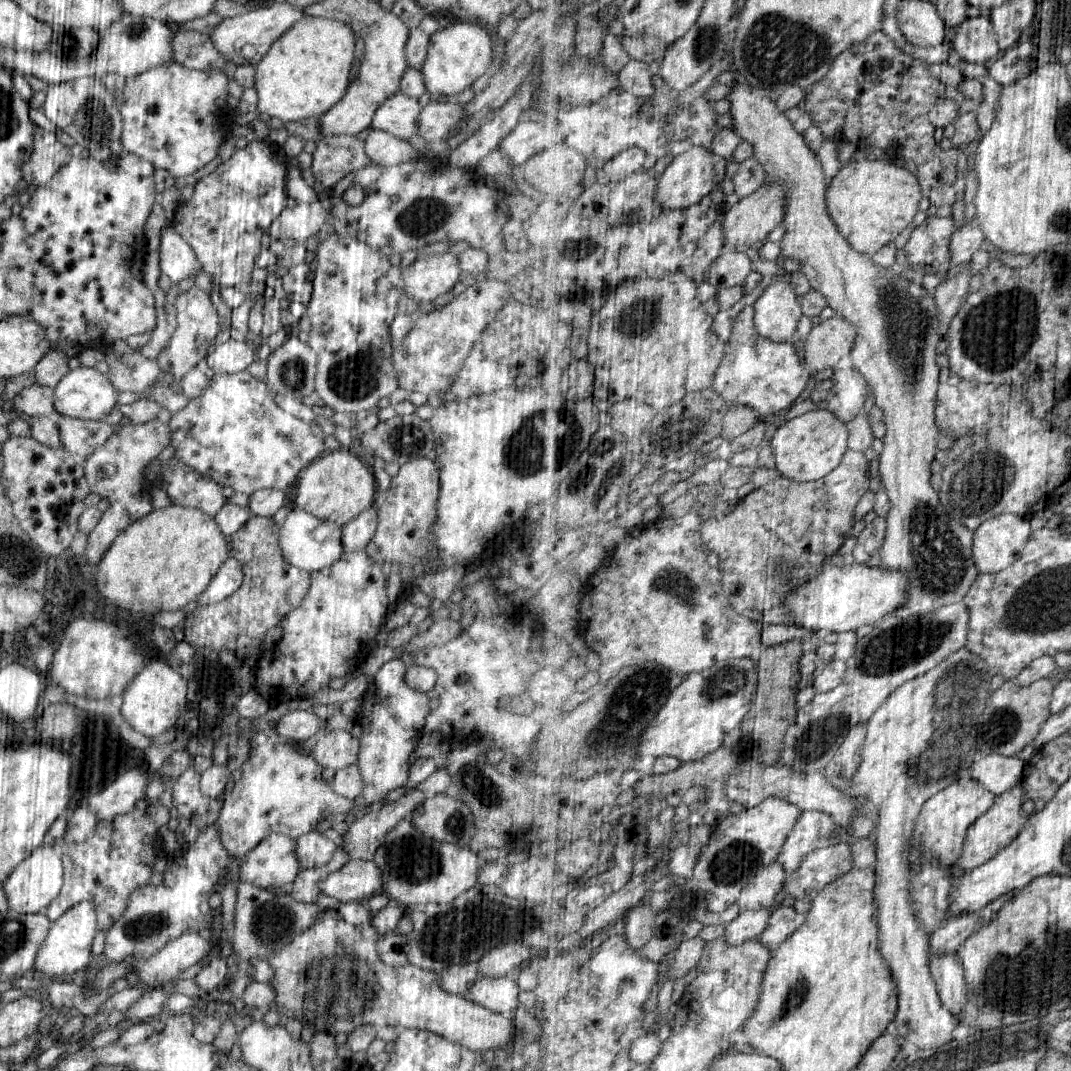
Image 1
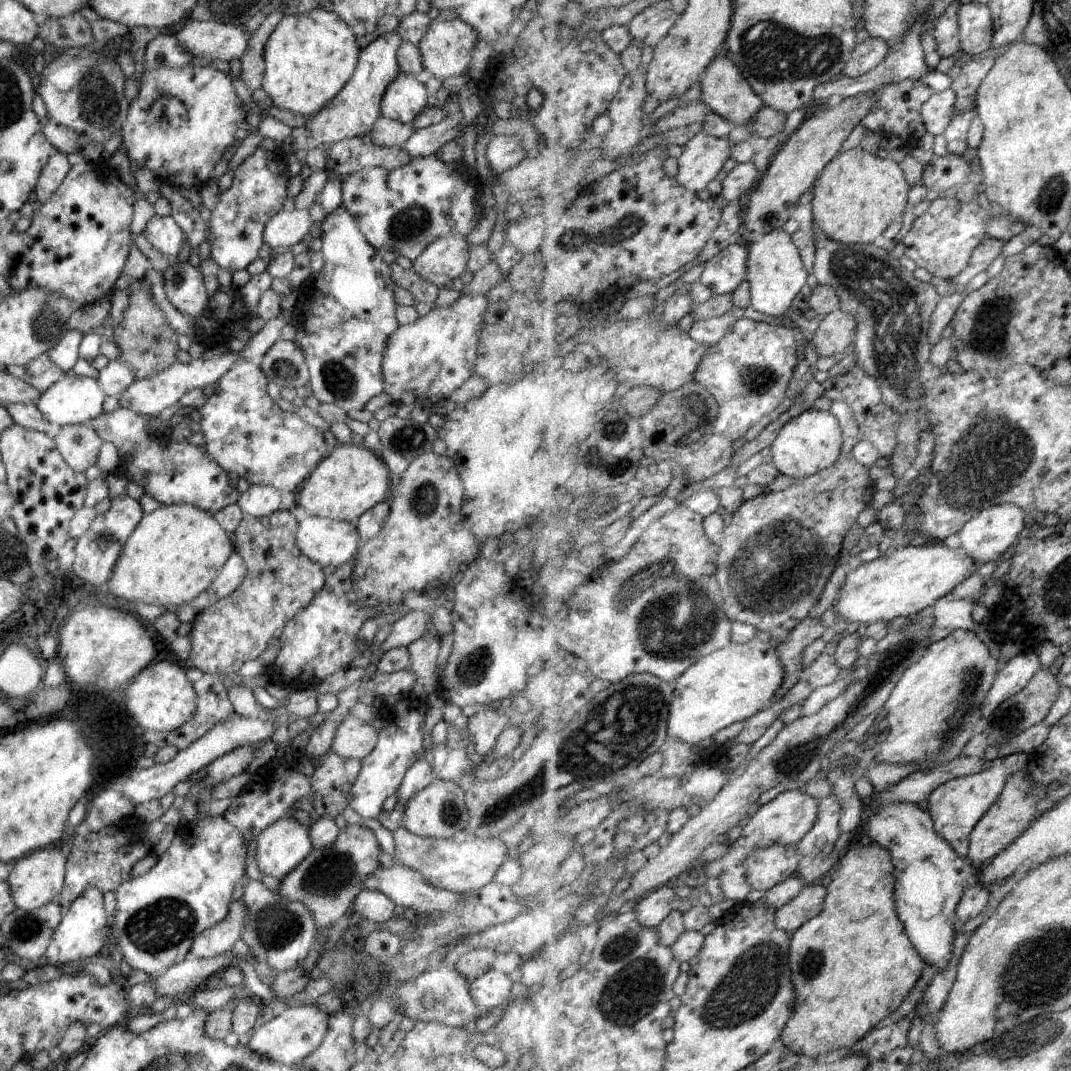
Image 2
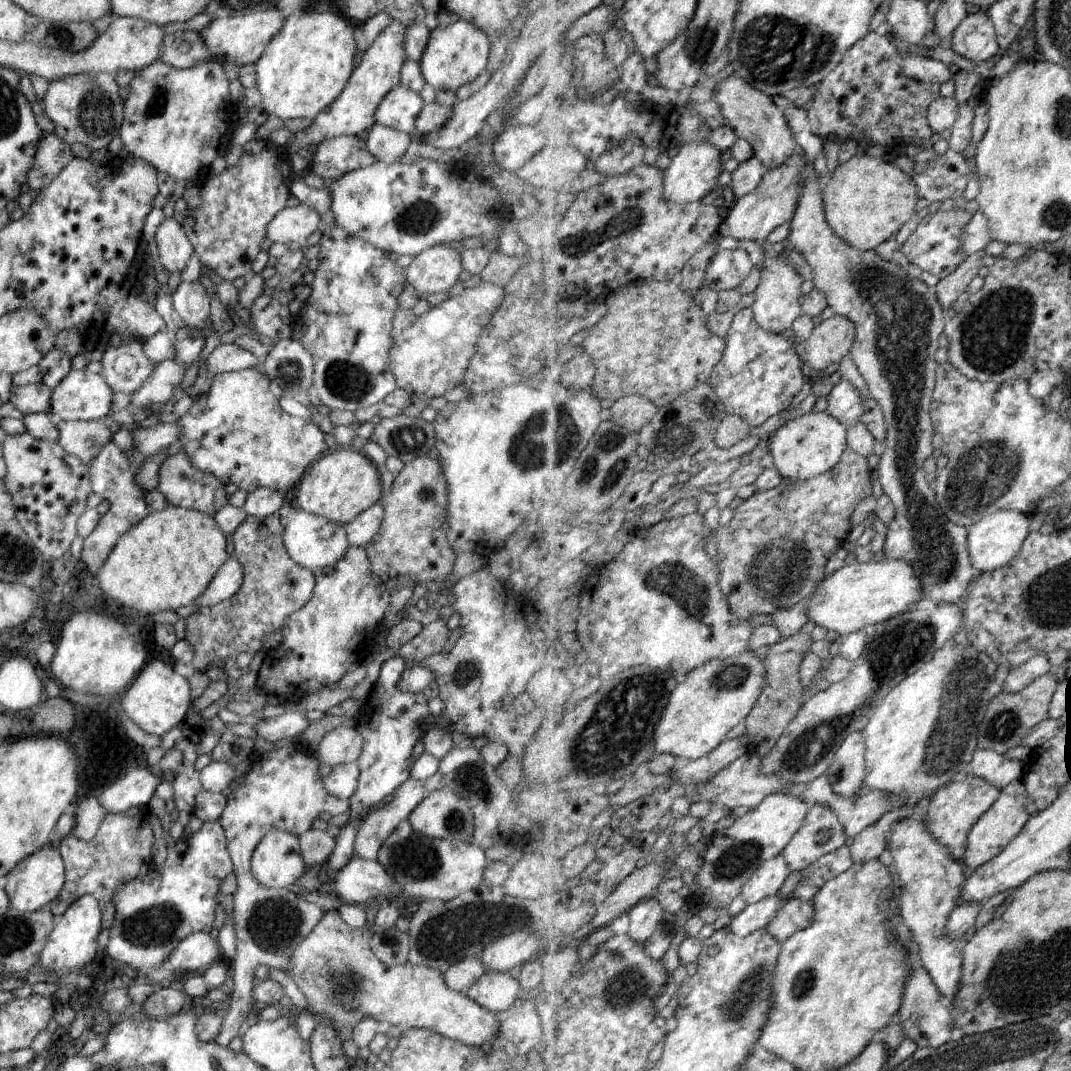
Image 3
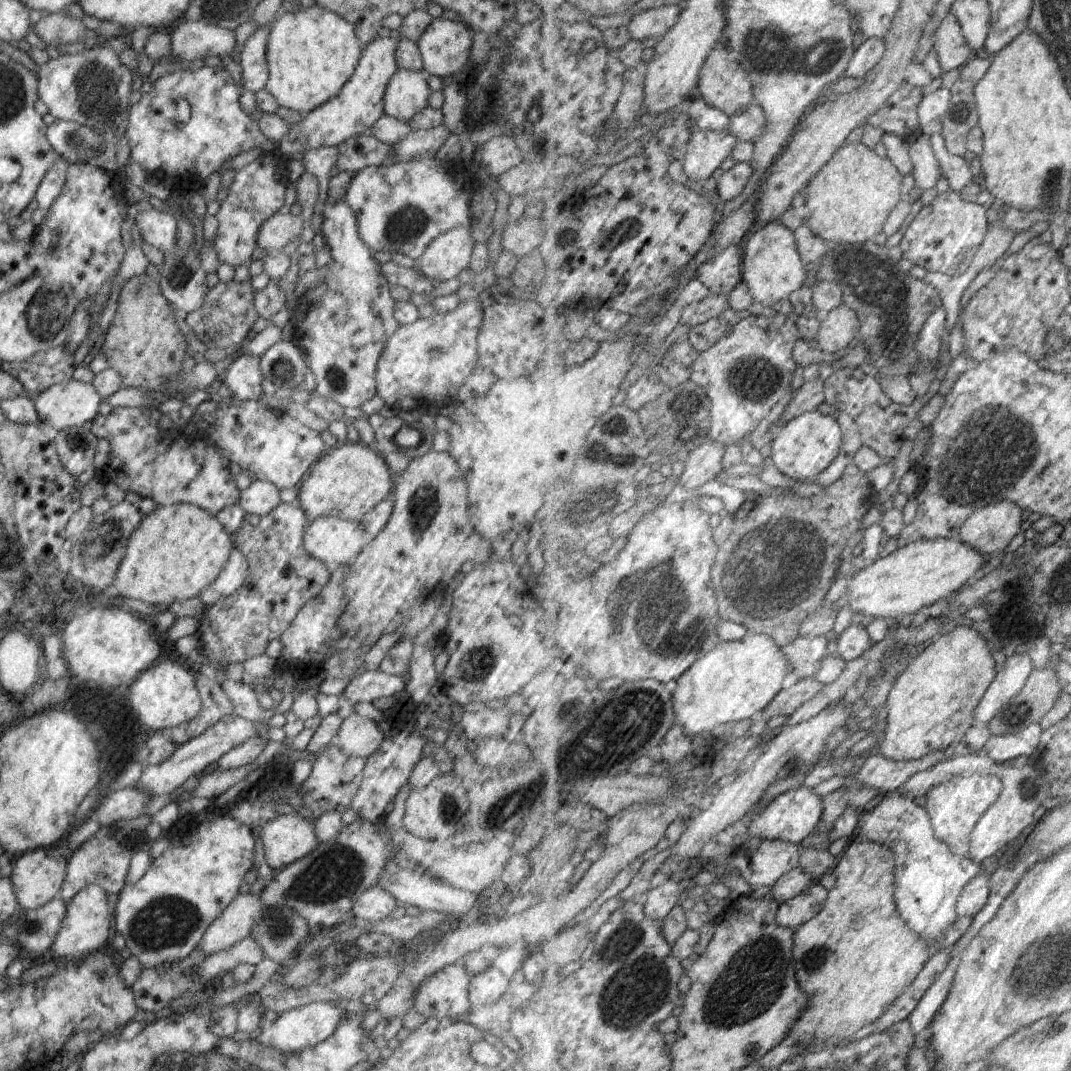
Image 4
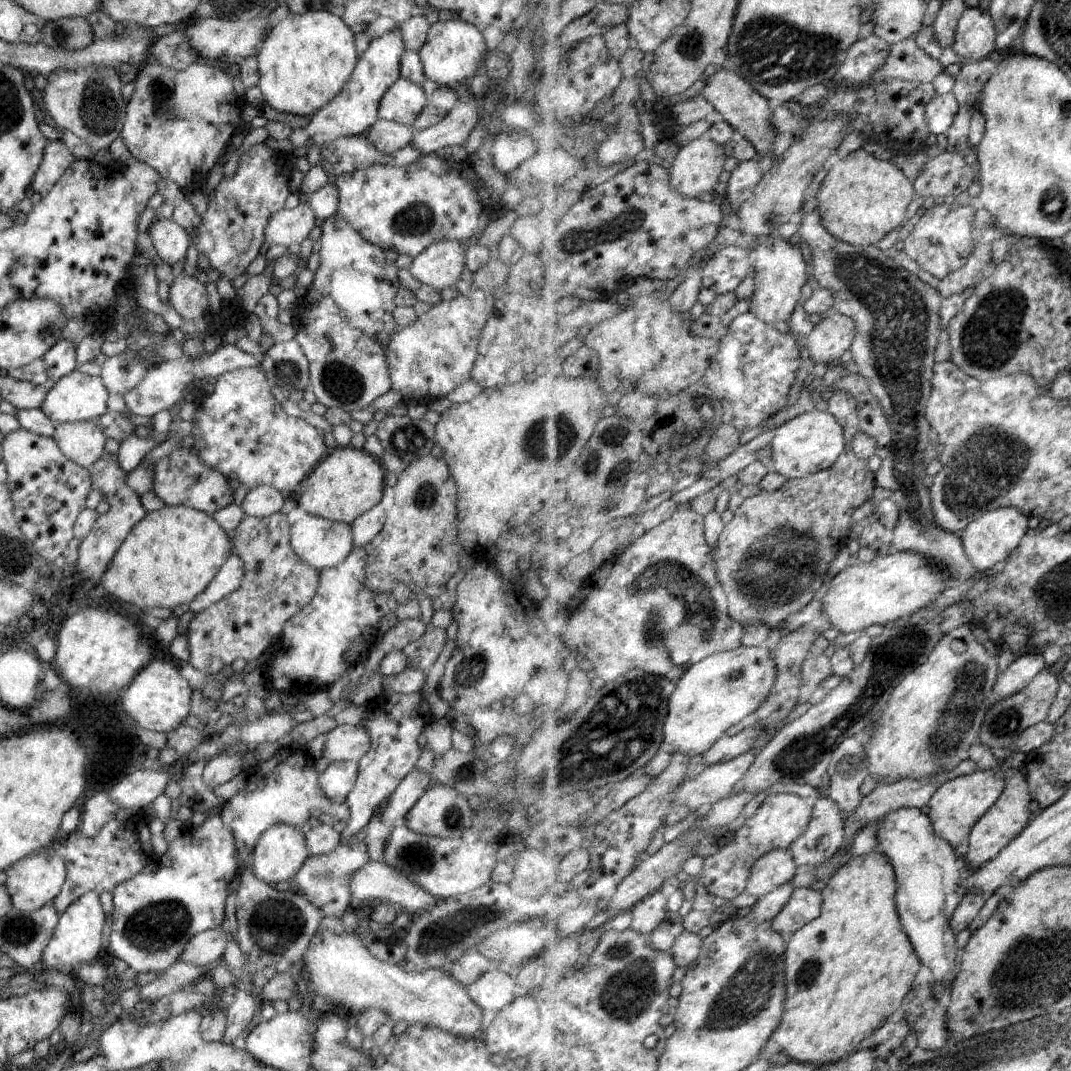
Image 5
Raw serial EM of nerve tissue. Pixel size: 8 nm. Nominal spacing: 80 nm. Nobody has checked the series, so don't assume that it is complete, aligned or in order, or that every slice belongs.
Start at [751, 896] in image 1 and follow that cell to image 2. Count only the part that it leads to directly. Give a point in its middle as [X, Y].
[771, 866]

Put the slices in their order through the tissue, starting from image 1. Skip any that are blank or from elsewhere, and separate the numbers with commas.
1, 3, 5, 2, 4

